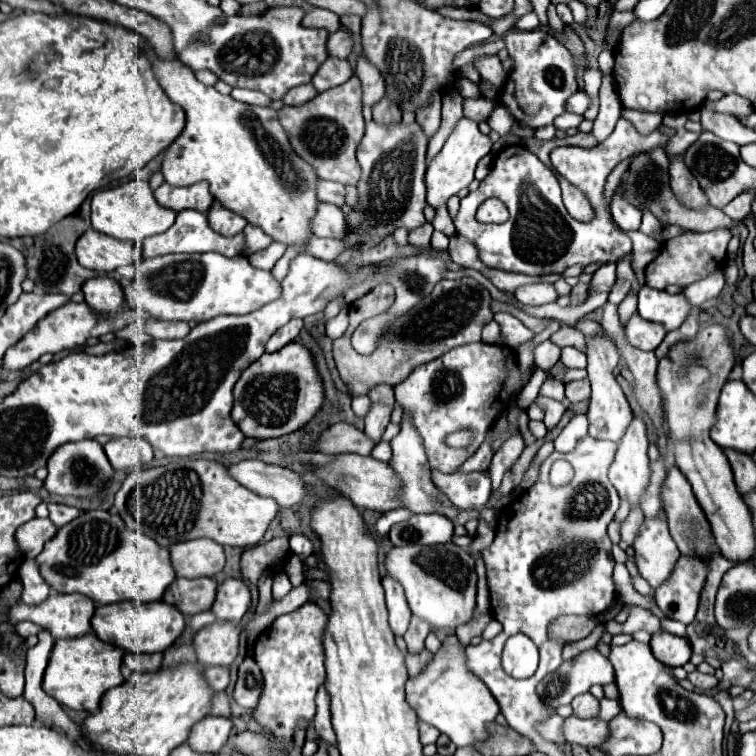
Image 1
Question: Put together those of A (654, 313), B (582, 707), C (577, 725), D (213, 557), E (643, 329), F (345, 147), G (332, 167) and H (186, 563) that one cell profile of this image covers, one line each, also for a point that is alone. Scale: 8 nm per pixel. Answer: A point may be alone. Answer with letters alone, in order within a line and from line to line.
A
B
C
D H
E
F G

